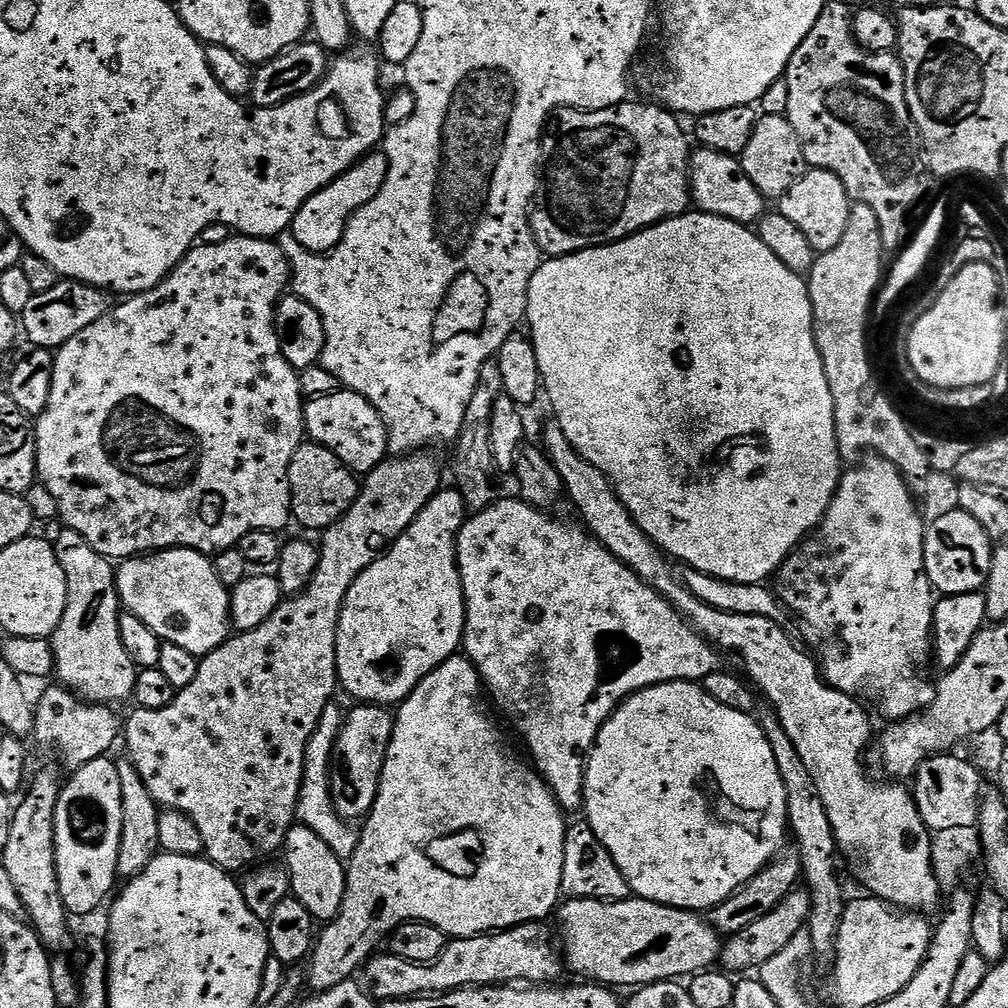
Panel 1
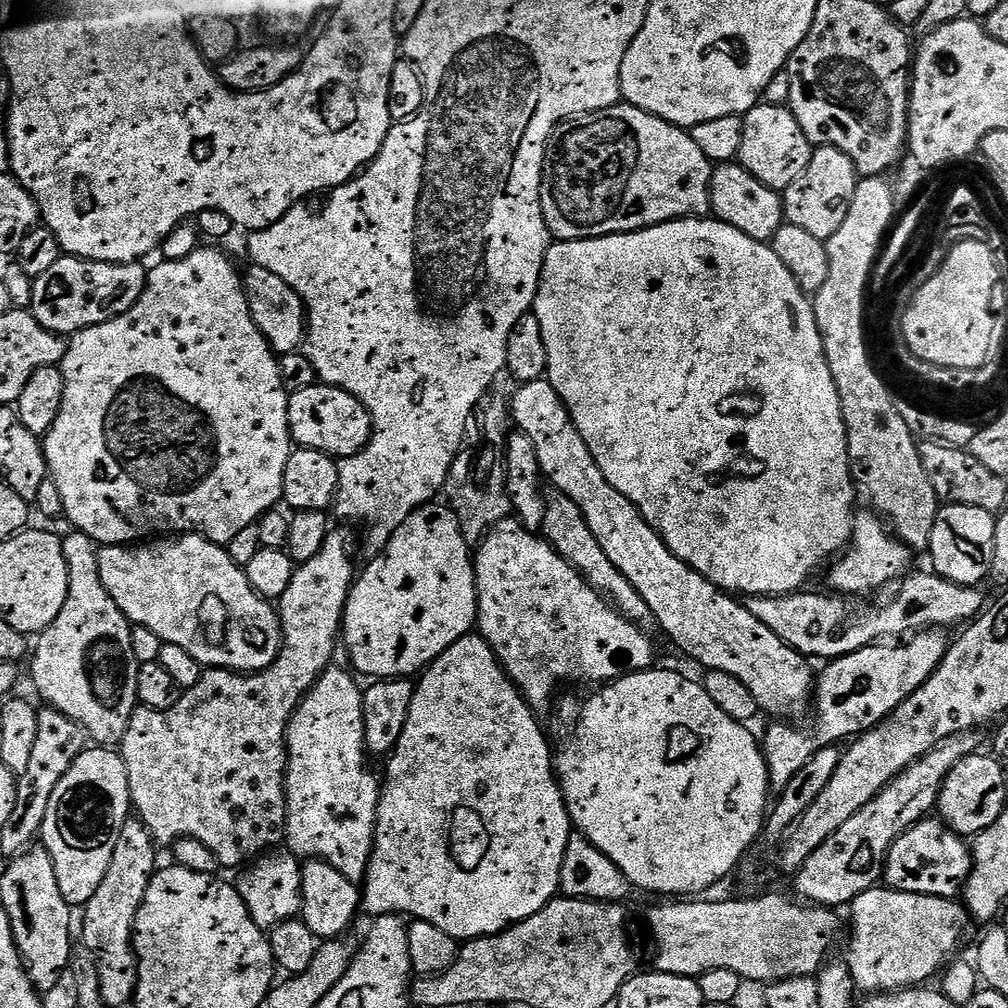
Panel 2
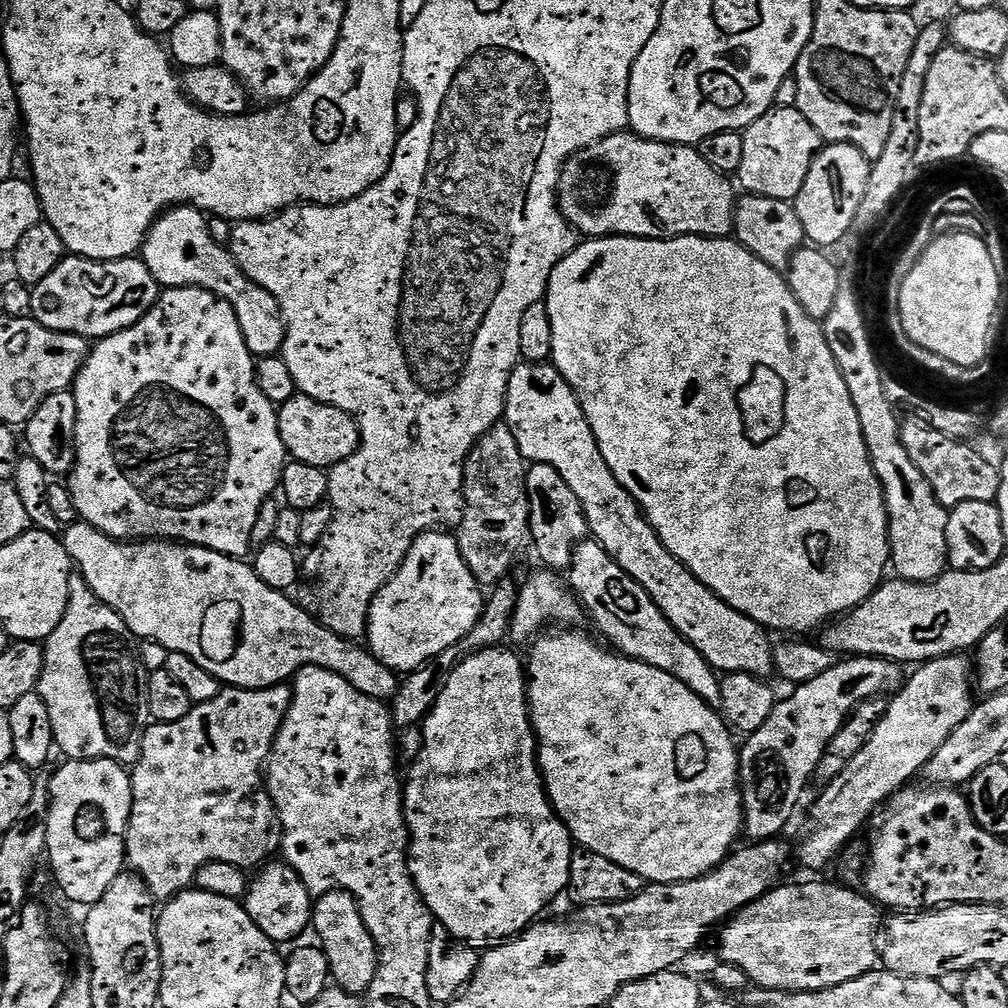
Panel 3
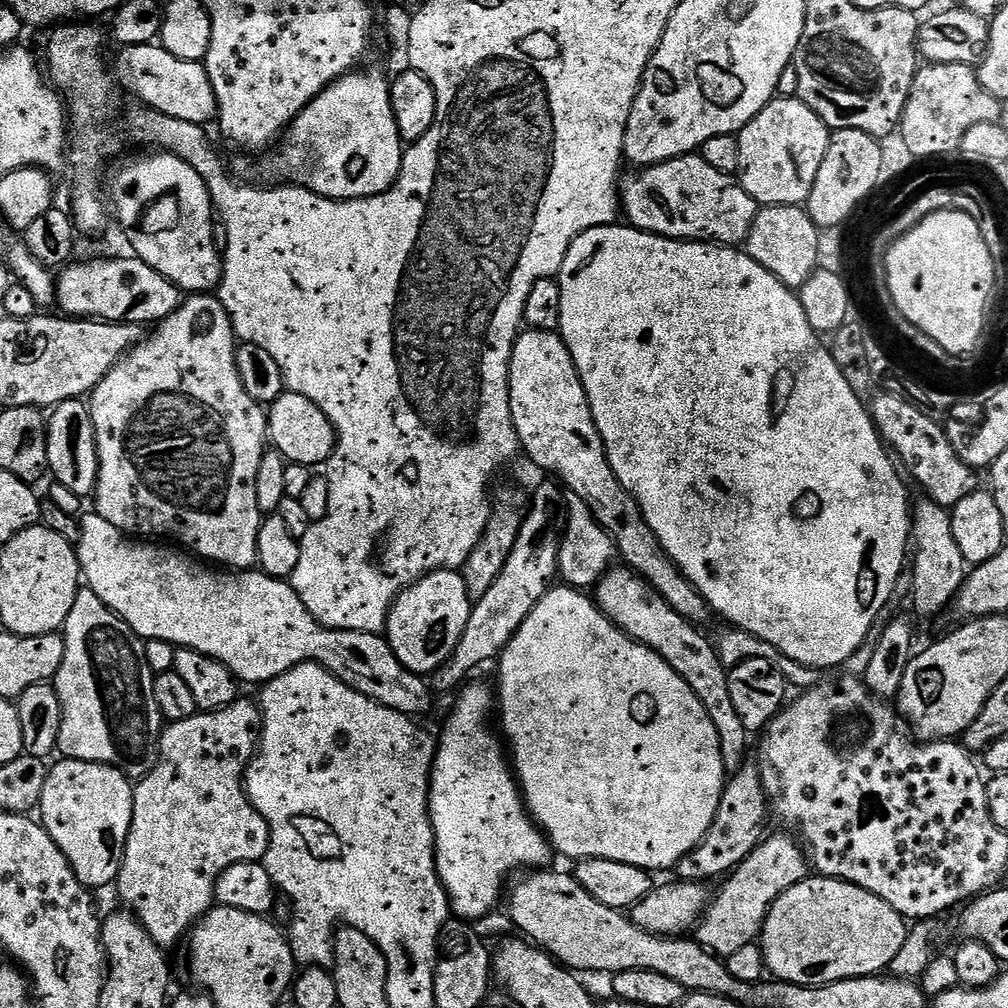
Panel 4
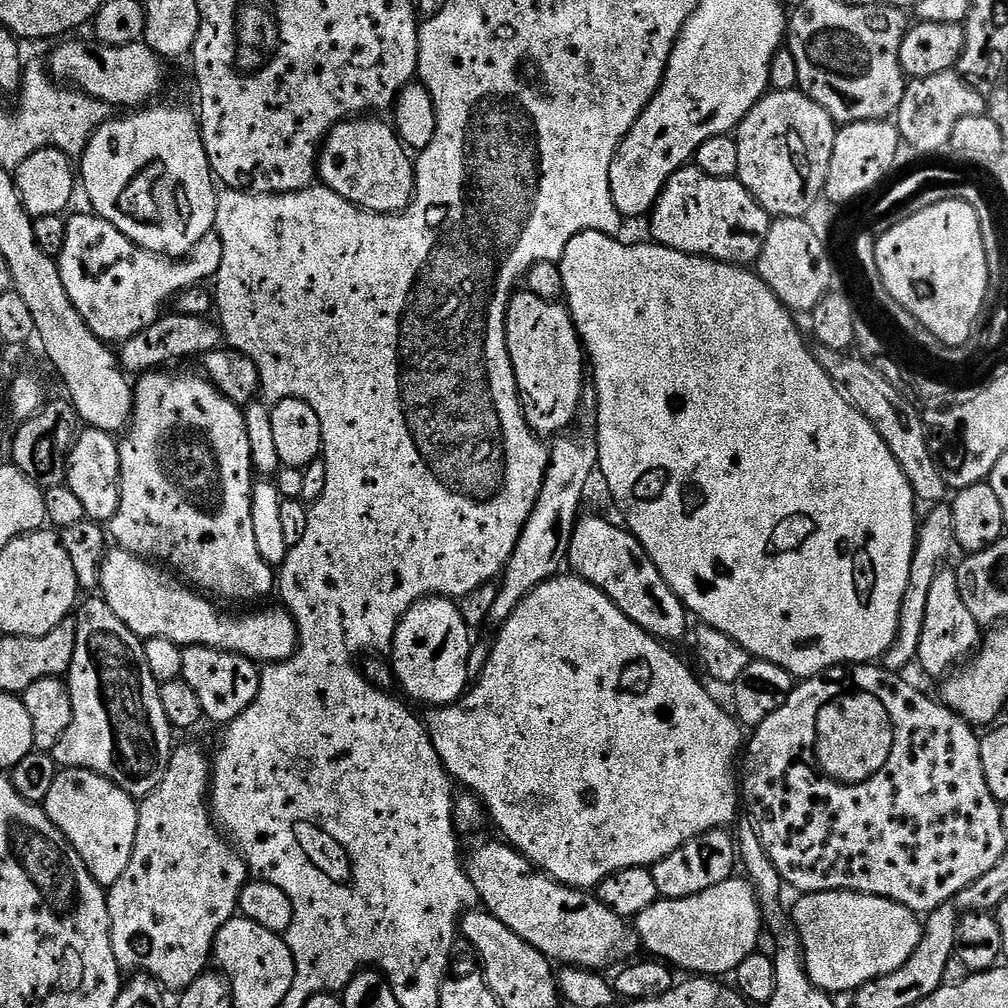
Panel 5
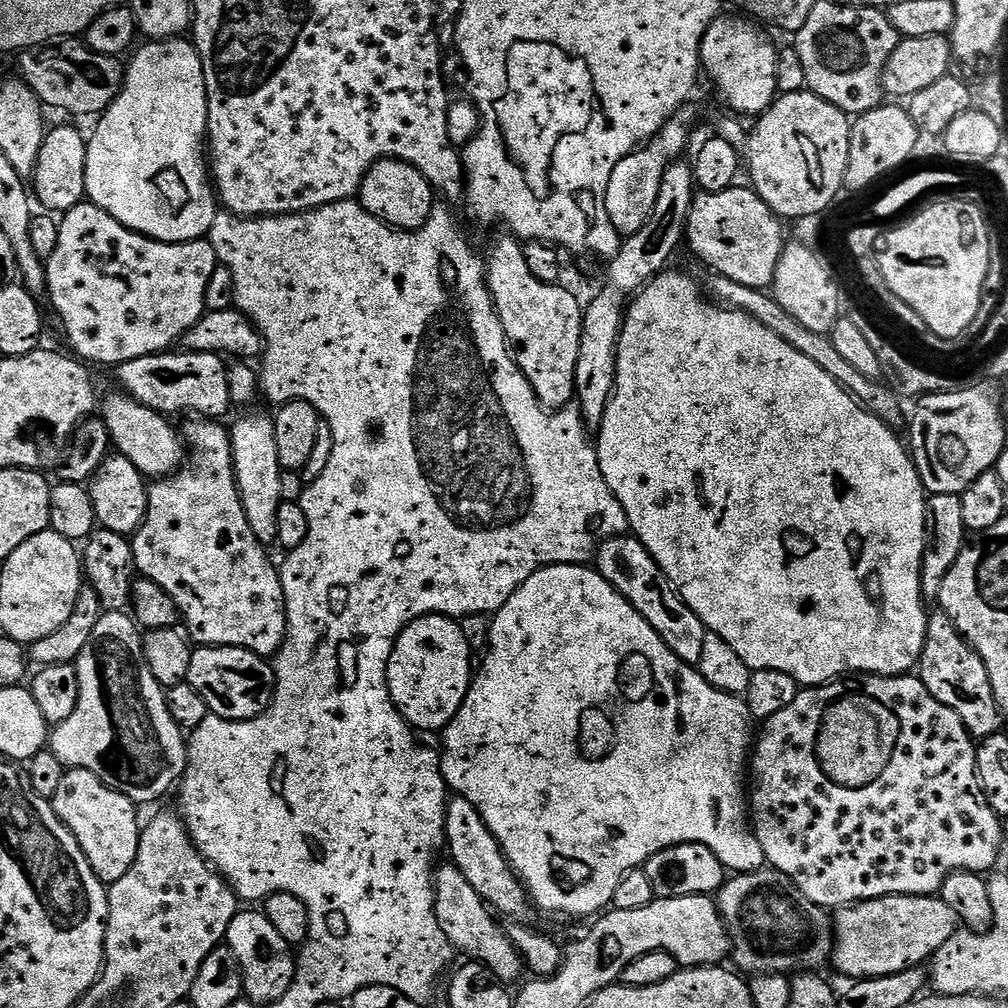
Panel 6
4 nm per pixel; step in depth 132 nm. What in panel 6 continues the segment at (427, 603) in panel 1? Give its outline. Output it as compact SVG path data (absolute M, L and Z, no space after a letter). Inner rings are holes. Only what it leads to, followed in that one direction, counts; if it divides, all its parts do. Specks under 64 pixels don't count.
M423 616L400 631L388 663L388 689L394 706L413 729L443 733L468 693L474 675L472 659L473 653L453 617Z

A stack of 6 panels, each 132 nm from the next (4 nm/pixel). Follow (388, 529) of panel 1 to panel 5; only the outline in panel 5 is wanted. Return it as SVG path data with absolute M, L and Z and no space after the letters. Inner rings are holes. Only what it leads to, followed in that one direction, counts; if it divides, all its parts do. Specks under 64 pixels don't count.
M188 744L185 748L177 747L173 751L172 757L170 758L170 766L166 770L166 774L162 778L160 785L150 795L143 797L139 801L140 817L138 818L138 830L136 831L134 850L130 854L130 866L126 866L126 874L122 874L122 878L118 878L118 882L114 882L112 887L107 889L106 892L108 897L108 913L110 914L110 922L112 923L112 949L114 950L114 958L120 963L121 969L128 970L128 968L133 968L131 970L133 973L147 974L153 980L159 980L165 989L168 990L172 990L172 988L182 990L186 986L190 986L190 982L194 982L194 978L198 978L201 972L209 967L210 957L212 956L212 943L216 941L218 930L222 930L222 926L226 926L226 922L230 922L232 917L237 915L238 905L240 903L240 891L243 890L245 884L250 879L250 869L244 863L243 856L225 839L221 829L217 827L213 817L210 815L211 779L212 766L209 753L204 753L196 744Z

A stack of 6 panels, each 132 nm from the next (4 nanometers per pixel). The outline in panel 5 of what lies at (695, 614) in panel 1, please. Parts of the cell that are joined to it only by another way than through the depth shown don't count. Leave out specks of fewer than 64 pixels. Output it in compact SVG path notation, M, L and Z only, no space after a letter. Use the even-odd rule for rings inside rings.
M527 290L513 292L506 310L506 346L520 391L520 405L533 432L544 438L552 438L571 429L580 415L580 399L584 397L586 387L586 353L567 307L560 302L538 298Z

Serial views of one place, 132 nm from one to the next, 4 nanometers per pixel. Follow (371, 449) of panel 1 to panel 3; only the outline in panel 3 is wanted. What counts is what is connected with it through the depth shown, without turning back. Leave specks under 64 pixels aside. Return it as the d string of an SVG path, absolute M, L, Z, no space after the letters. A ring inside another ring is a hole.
M294 395L278 408L278 430L282 434L285 453L292 460L302 462L306 466L318 466L331 470L338 462L349 460L360 449L360 427L350 414L338 410L329 404L318 402L309 396Z

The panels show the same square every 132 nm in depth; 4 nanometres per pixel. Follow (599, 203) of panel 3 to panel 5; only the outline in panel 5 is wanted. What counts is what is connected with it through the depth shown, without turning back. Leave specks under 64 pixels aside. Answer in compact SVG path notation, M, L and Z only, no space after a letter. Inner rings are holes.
M685 166L678 169L666 182L662 194L656 200L656 207L650 213L651 220L651 239L655 243L664 244L691 256L706 256L710 260L720 260L723 264L752 266L760 259L773 217L750 195L746 186L740 184L739 179L710 178L710 174L698 167Z

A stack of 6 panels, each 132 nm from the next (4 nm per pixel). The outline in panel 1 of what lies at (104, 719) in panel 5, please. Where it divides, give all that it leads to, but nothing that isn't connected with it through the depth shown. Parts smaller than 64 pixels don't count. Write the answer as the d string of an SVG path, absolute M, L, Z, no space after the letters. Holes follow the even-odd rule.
M61 527L61 532L54 539L54 547L58 554L58 562L62 566L62 574L66 574L68 587L68 601L66 610L62 614L62 622L58 622L55 632L50 639L54 658L56 659L55 679L63 687L72 689L77 696L94 704L119 705L119 700L124 700L133 695L138 669L130 654L126 654L126 646L122 646L122 634L118 634L118 622L122 605L120 595L116 589L116 568L108 557L98 554L82 534L73 528Z

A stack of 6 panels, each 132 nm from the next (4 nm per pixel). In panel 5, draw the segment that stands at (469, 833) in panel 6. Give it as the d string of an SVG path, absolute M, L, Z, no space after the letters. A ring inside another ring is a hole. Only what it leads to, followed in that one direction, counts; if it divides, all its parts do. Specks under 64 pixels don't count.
M499 839L488 840L480 844L472 853L466 856L466 871L470 882L474 886L479 903L492 915L498 918L518 938L530 942L530 946L538 949L543 956L560 966L574 968L587 968L589 970L604 970L607 964L619 965L623 956L631 954L638 948L638 940L633 929L626 925L625 917L614 914L591 891L570 888L567 884L560 884L549 876L547 872L541 872L525 856L516 851L511 844L501 842Z

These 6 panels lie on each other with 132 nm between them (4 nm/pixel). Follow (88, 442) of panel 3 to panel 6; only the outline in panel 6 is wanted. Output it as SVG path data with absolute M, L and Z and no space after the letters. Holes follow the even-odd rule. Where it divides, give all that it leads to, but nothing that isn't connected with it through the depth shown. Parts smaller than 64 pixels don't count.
M192 418L188 425L182 429L182 440L187 448L186 459L179 465L171 475L157 479L148 490L148 509L146 516L131 537L132 546L131 561L135 571L143 579L154 582L162 586L164 593L172 599L176 607L179 619L184 620L183 627L190 637L193 645L203 646L205 644L217 644L218 646L234 646L235 648L245 648L251 652L256 652L262 657L272 658L279 652L284 644L284 638L288 634L286 626L286 606L284 605L284 591L277 565L268 561L265 545L261 544L259 538L250 530L250 522L246 522L246 510L240 501L240 492L236 489L236 472L232 469L232 437L227 427L223 428L223 423L212 418Z

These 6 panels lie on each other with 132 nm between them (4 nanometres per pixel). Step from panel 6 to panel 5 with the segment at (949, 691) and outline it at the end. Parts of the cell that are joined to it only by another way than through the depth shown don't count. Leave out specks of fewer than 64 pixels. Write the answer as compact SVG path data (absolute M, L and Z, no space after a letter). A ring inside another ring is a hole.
M945 566L930 585L926 618L922 622L922 638L918 642L916 655L918 665L920 664L921 670L928 676L947 677L957 665L967 661L979 649L981 643L982 625L976 621L974 614L970 614L970 610L966 610L966 602L962 602L955 567Z

